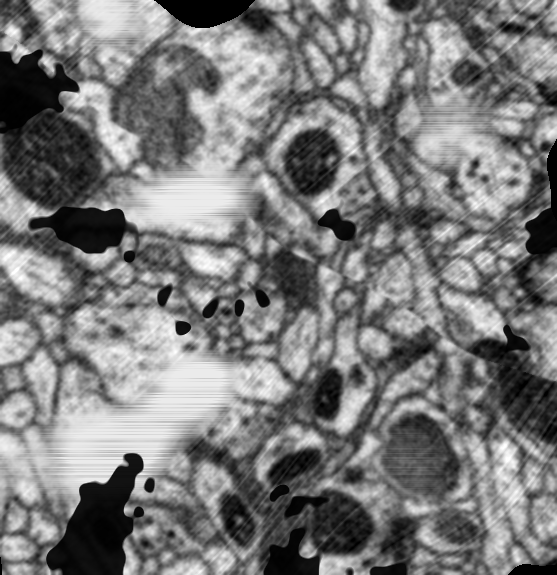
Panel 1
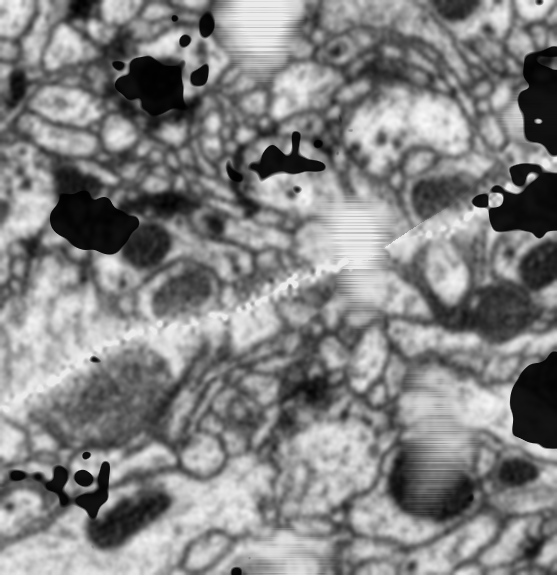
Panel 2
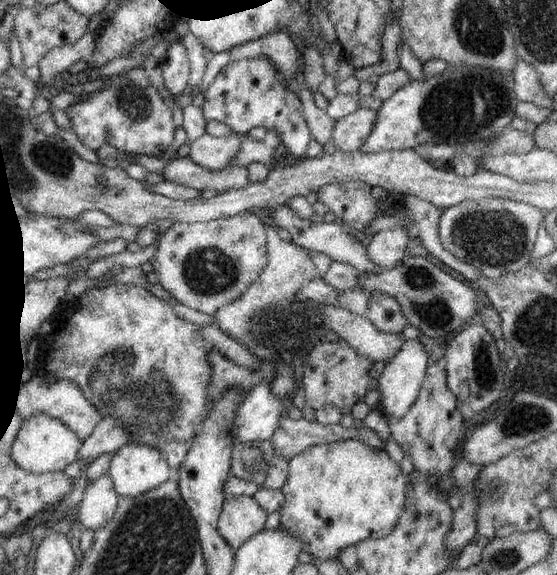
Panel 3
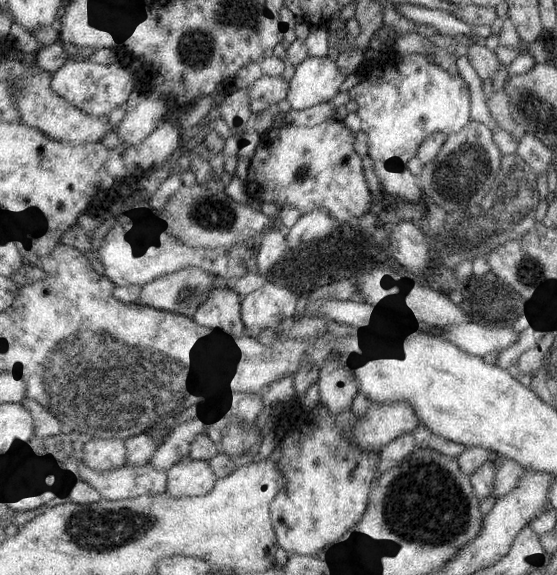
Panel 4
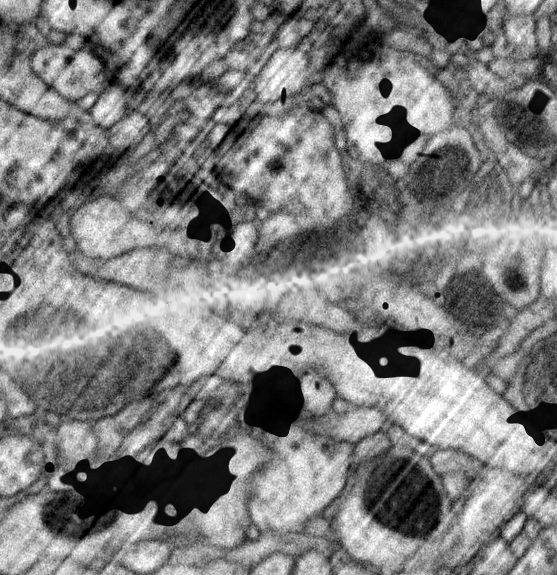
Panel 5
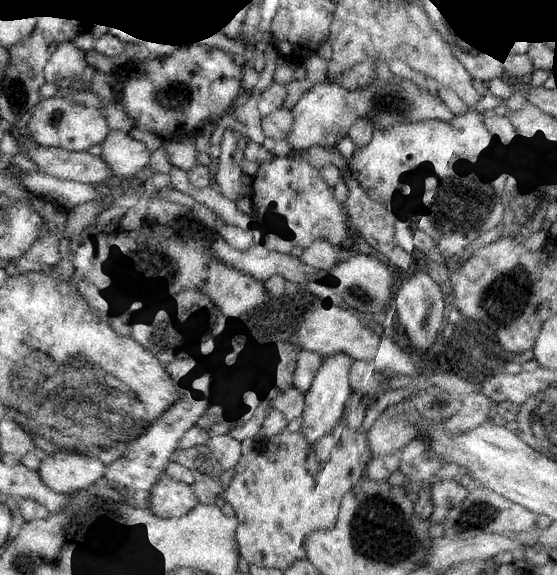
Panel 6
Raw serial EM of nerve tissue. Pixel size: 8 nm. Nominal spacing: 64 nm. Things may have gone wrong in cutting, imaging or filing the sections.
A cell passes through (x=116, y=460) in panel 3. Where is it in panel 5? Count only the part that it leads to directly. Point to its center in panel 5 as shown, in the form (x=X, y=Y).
(x=75, y=442)

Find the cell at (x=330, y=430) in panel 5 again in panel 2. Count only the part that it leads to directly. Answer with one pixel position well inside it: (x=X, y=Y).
(x=411, y=406)

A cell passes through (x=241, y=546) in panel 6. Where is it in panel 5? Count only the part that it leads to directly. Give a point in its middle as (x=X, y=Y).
(x=306, y=473)

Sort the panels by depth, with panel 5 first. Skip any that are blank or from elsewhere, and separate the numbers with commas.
5, 4, 2, 6, 1, 3

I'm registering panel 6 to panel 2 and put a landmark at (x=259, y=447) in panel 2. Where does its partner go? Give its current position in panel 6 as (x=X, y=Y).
(x=226, y=497)

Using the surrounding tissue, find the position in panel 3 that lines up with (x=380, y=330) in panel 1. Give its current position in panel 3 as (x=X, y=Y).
(x=372, y=245)

